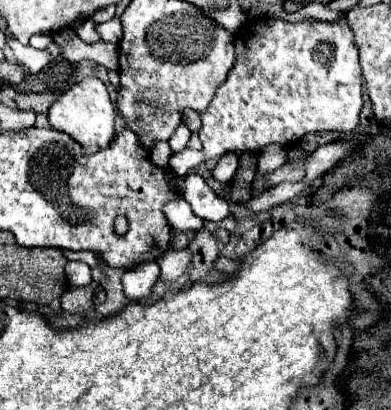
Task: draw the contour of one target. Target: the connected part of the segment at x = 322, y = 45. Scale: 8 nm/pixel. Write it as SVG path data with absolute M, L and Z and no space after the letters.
M251 18L237 30L235 36L237 36L233 40L233 44L235 44L235 64L233 64L231 72L227 74L227 80L217 88L209 108L199 114L199 118L201 118L199 138L203 142L205 158L219 158L227 152L235 152L235 154L261 152L269 144L287 146L287 144L299 142L305 134L327 132L327 130L331 130L331 132L355 132L359 128L359 112L361 112L361 106L363 106L361 88L363 88L365 80L363 80L363 68L359 64L359 52L357 52L357 46L353 42L353 32L351 32L345 18L339 18L337 22L285 22L285 20L277 20L277 18Z

